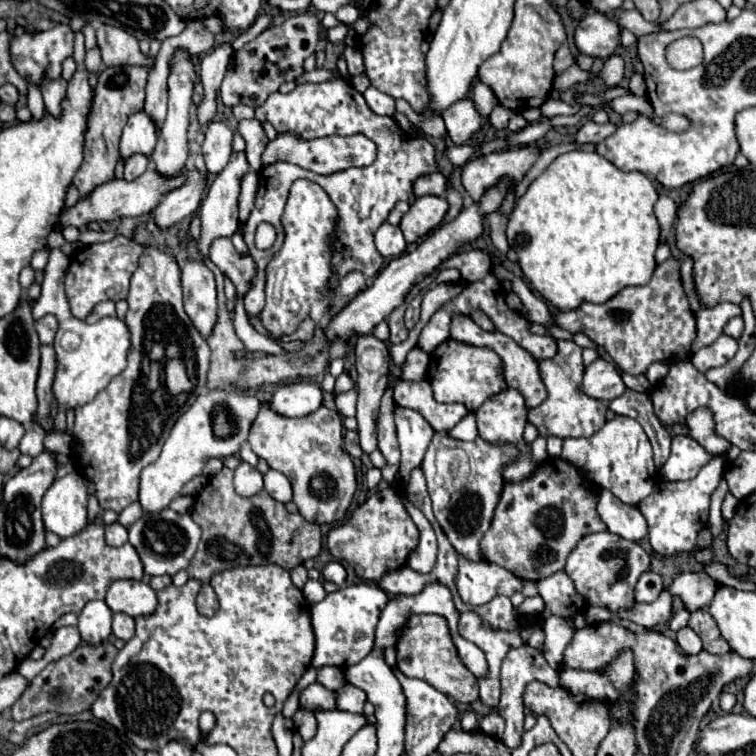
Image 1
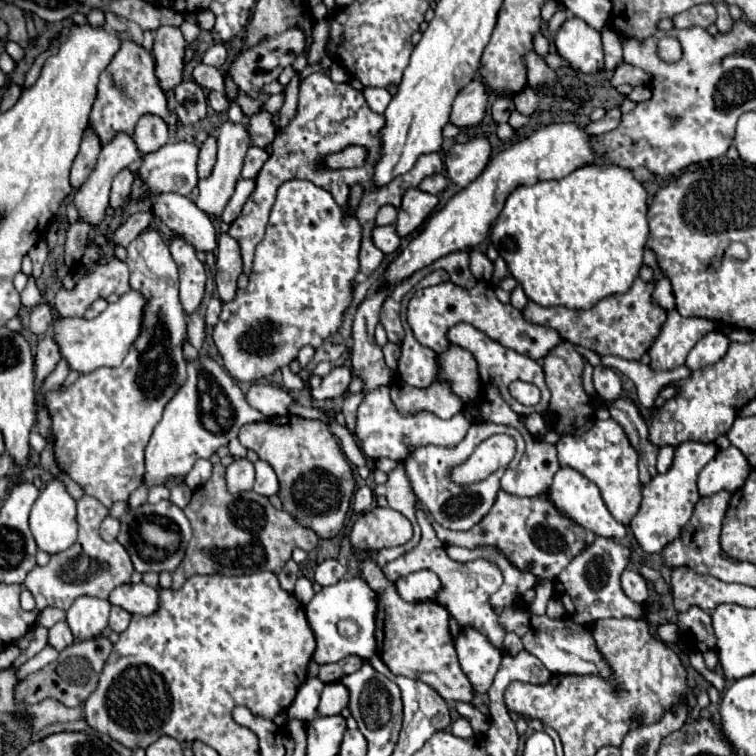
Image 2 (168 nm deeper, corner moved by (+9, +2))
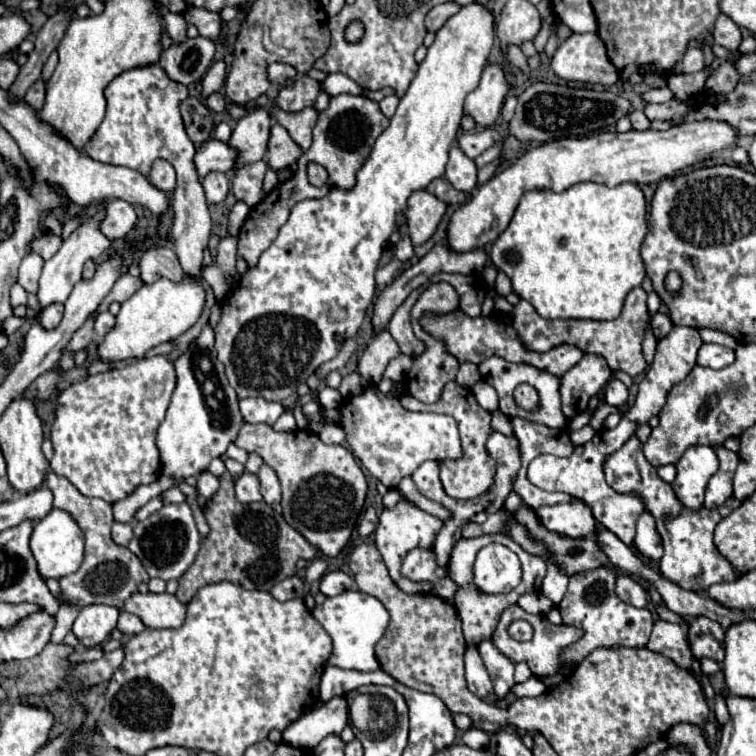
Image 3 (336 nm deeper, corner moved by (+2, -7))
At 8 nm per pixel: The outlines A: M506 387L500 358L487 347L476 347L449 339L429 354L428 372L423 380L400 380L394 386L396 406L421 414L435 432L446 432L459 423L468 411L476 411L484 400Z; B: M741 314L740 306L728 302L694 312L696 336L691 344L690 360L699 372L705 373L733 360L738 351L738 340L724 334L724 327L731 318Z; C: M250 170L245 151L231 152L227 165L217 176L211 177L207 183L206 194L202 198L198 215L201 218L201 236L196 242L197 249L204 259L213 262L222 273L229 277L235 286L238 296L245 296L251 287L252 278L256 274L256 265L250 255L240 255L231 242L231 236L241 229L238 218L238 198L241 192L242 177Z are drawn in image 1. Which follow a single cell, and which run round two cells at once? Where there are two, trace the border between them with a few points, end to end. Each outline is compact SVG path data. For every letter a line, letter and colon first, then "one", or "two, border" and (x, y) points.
A: two, border (426, 376), (433, 396), (436, 399), (448, 403), (460, 402), (468, 410)
B: two, border (723, 334), (707, 346), (692, 354)
C: two, border (229, 238), (227, 236), (215, 238), (207, 246), (208, 257)

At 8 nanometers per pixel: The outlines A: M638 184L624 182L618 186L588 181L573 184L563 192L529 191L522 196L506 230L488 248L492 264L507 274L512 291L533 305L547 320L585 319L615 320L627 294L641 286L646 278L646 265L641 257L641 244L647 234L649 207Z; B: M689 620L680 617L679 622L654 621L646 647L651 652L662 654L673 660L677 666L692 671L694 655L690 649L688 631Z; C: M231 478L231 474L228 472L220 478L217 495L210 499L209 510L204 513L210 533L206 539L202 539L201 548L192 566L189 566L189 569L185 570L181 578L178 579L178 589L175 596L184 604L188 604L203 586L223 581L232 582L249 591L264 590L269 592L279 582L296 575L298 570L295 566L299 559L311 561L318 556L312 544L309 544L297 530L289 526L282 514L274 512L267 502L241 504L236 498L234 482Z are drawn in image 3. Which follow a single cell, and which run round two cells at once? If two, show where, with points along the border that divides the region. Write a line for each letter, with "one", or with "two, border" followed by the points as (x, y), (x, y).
A: one
B: one
C: one

